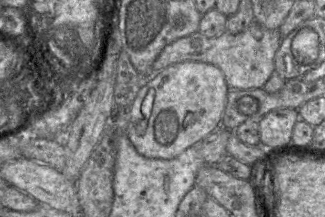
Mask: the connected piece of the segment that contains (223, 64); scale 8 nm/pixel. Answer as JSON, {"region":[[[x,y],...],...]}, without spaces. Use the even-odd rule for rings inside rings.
{"region":[[[257,22],[238,34],[225,31],[220,36],[207,37],[197,31],[165,46],[152,65],[152,74],[175,63],[204,62],[217,66],[223,72],[229,89],[263,88],[275,72],[274,58],[281,41],[278,30],[267,29]]]}

